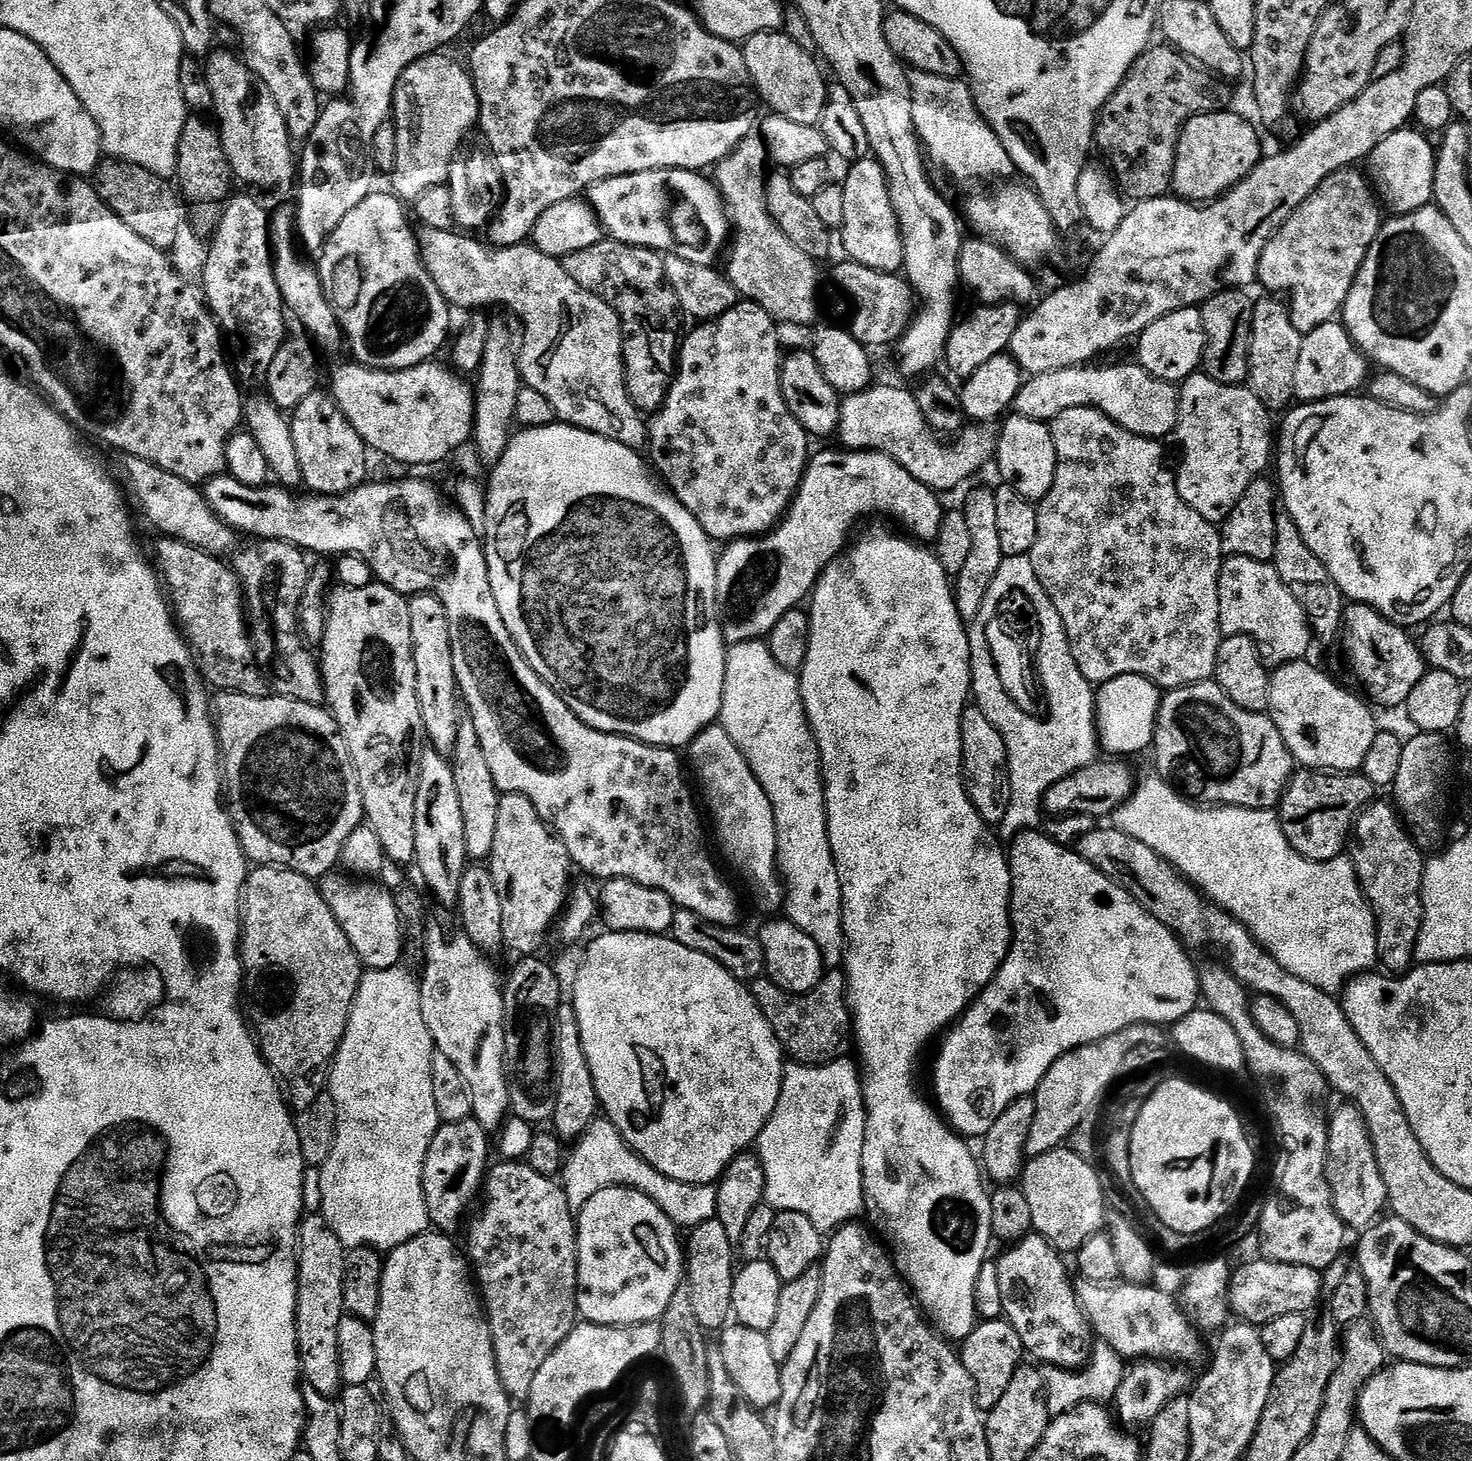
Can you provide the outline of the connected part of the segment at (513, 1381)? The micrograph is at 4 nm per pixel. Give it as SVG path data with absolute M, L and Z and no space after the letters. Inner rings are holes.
M499 1162L500 1164L493 1163L488 1169L488 1174L484 1182L482 1189L482 1201L484 1200L486 1206L477 1214L472 1220L472 1225L468 1228L468 1252L466 1248L466 1256L470 1261L471 1267L474 1269L475 1279L478 1281L479 1291L482 1293L482 1303L488 1314L488 1323L492 1326L492 1339L496 1341L496 1355L500 1362L500 1371L504 1377L504 1388L508 1391L509 1396L513 1401L524 1402L527 1401L530 1394L530 1386L534 1386L534 1378L538 1375L538 1370L542 1370L542 1365L545 1364L546 1358L550 1358L550 1354L554 1354L554 1350L558 1350L558 1346L562 1346L562 1342L566 1337L572 1333L572 1329L576 1327L578 1323L578 1309L576 1306L576 1293L580 1287L578 1282L578 1266L576 1265L576 1222L577 1217L574 1215L574 1209L570 1206L570 1202L566 1198L563 1187L553 1177L543 1176L538 1174L538 1170L534 1170L527 1164L527 1162Z

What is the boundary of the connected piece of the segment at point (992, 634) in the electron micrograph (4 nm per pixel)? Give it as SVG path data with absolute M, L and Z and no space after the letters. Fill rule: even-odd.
M1031 555L1027 556L1005 556L1002 566L998 566L998 574L994 574L994 582L990 582L990 590L986 594L986 602L982 602L982 610L976 615L976 619L971 621L968 633L970 650L972 651L972 690L975 707L980 708L990 718L990 722L996 724L997 730L1002 734L1008 750L1008 769L1012 782L1013 803L1026 804L1039 803L1043 799L1044 792L1054 782L1074 774L1097 763L1098 755L1098 733L1096 731L1096 694L1093 684L1085 678L1082 670L1078 670L1078 662L1074 662L1074 654L1070 650L1068 635L1064 629L1062 618L1054 606L1054 602L1046 594L1038 574L1034 570L1034 562Z

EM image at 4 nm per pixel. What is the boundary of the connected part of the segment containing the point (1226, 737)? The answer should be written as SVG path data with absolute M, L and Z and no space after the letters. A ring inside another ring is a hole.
M1212 680L1171 689L1161 699L1160 720L1156 723L1155 752L1155 771L1185 796L1205 806L1229 804L1235 808L1275 809L1294 775L1292 755L1271 715L1242 710L1242 706L1230 702L1228 695Z

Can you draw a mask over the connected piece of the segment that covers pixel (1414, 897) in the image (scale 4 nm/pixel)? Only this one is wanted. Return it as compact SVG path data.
M1373 802L1356 817L1350 837L1350 859L1376 916L1378 961L1388 967L1385 969L1389 973L1403 974L1416 960L1416 943L1424 921L1422 882L1426 856L1420 853L1421 845L1401 813L1388 804Z

